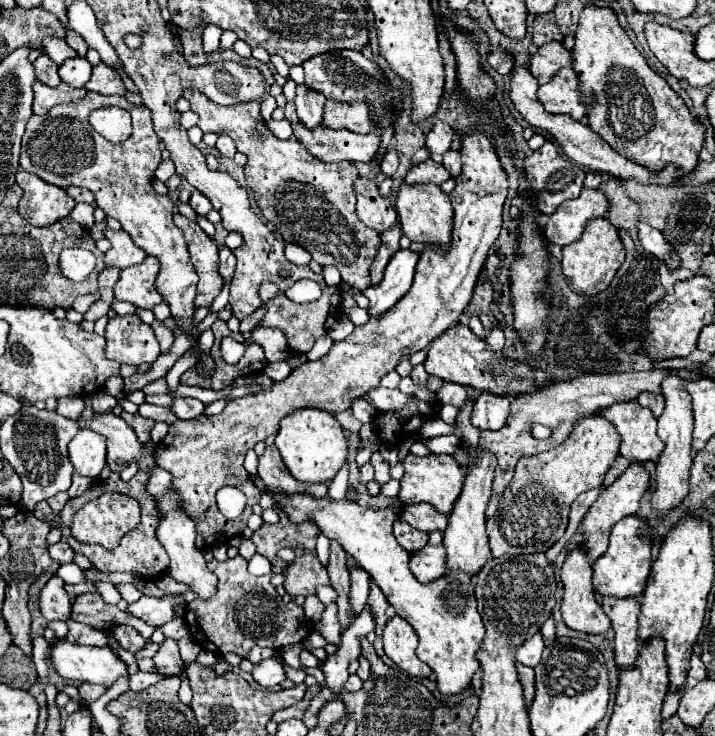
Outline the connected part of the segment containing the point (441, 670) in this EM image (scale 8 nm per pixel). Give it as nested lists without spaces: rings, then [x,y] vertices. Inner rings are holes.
[[[294,494],[280,496],[280,508],[292,522],[316,522],[328,538],[340,542],[340,546],[374,578],[396,614],[416,630],[420,640],[416,654],[436,672],[436,682],[442,694],[458,694],[468,688],[474,672],[480,668],[476,650],[484,638],[484,624],[476,610],[478,602],[472,578],[462,570],[450,570],[446,576],[430,584],[422,584],[414,578],[408,568],[410,552],[406,552],[392,534],[394,514],[400,510],[400,504],[384,510],[370,510],[348,500],[332,502],[330,498],[318,500],[310,494]]]

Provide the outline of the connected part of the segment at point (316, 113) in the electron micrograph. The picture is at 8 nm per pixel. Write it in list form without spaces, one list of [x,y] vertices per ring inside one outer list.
[[[300,84],[296,90],[296,110],[298,118],[308,126],[314,128],[322,124],[322,110],[324,110],[326,96],[306,84]]]

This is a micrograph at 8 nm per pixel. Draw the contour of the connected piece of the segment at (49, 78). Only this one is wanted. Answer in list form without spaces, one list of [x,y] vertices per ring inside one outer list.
[[[38,56],[34,62],[36,68],[36,78],[40,82],[44,82],[46,86],[58,86],[60,84],[60,76],[58,76],[58,66],[48,58],[48,56]]]

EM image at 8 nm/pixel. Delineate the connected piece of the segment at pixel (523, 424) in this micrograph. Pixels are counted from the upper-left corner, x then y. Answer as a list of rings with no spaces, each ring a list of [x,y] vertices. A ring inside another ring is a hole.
[[[650,370],[650,372],[622,372],[622,374],[582,374],[570,382],[554,382],[550,386],[538,388],[530,394],[518,394],[518,396],[510,396],[512,402],[512,412],[510,418],[506,420],[506,424],[500,430],[486,430],[482,432],[482,448],[490,450],[498,456],[498,466],[496,466],[496,474],[494,474],[494,486],[492,486],[492,498],[488,504],[486,514],[492,516],[498,508],[498,502],[502,498],[504,488],[510,484],[512,474],[514,474],[514,466],[522,456],[532,456],[532,454],[540,454],[544,450],[556,448],[558,444],[562,444],[566,440],[566,436],[572,430],[572,422],[576,422],[578,418],[582,418],[584,414],[594,414],[604,410],[606,406],[612,406],[616,402],[628,402],[628,400],[636,400],[636,396],[644,390],[648,392],[660,392],[660,382],[666,376],[664,370]],[[534,424],[544,424],[548,428],[552,428],[550,438],[540,440],[532,436],[532,426]]]

